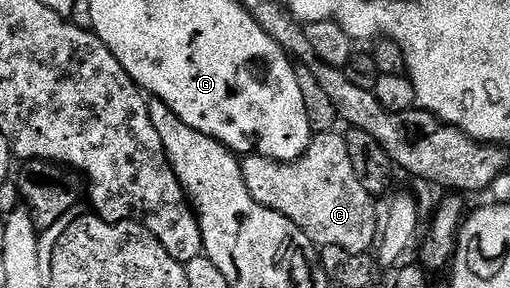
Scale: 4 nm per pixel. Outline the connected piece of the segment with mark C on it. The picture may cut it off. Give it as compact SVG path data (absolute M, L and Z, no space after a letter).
M342 132L316 133L312 136L309 147L296 161L273 161L268 157L247 155L242 158L244 185L248 193L261 207L280 213L285 219L302 231L311 240L312 246L345 247L345 251L354 253L371 253L377 241L377 220L375 221L375 205L372 195L361 187L353 163L349 160L349 147L346 136Z

